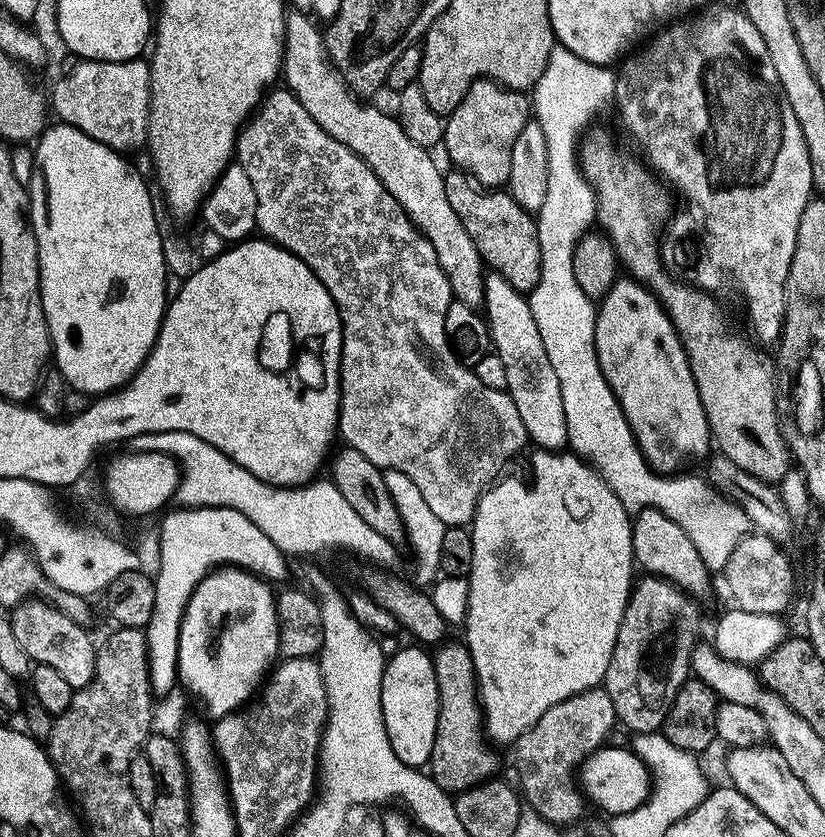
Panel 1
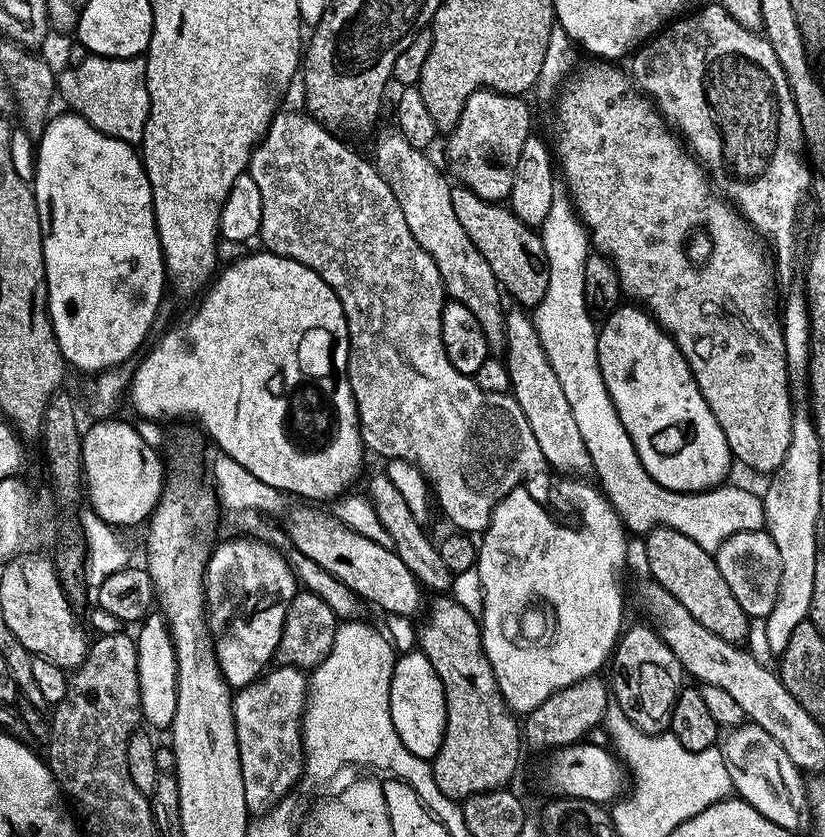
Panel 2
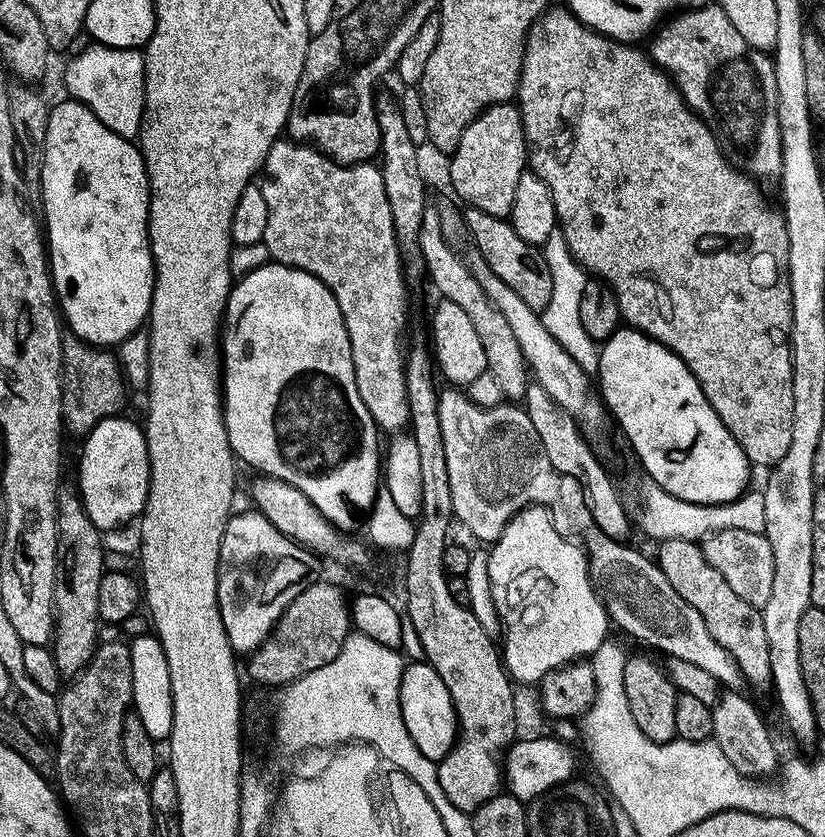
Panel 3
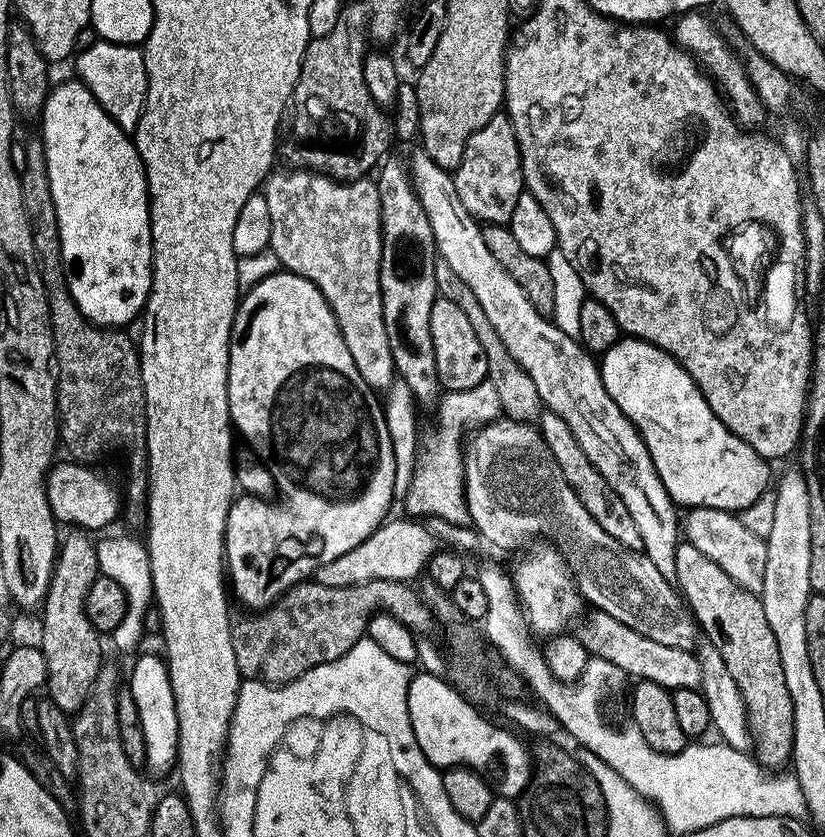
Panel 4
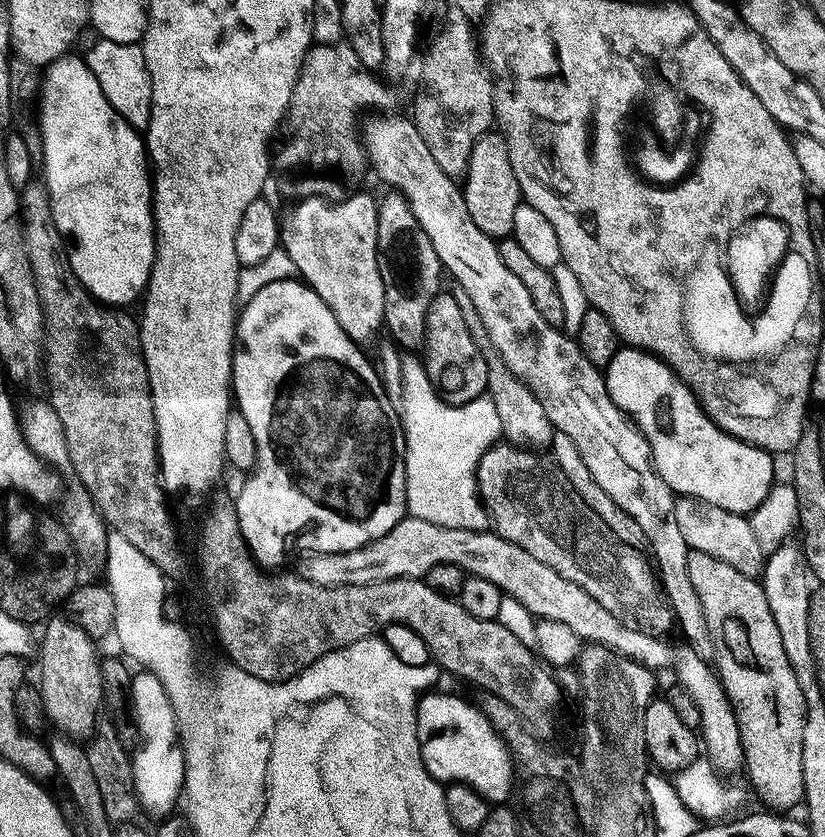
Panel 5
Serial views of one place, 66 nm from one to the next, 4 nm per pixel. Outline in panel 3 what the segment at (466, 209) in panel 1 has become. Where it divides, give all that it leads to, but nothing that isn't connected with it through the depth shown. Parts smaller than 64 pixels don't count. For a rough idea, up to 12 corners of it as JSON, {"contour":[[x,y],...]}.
{"contour":[[468,208],[479,259],[530,310],[554,298],[541,249],[508,220]]}

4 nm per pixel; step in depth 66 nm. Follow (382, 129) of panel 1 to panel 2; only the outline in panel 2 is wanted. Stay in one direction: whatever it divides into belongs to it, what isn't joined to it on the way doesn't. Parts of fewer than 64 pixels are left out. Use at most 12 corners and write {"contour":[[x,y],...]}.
{"contour":[[397,129],[374,163],[445,295],[505,353],[502,289],[454,211],[451,181]]}

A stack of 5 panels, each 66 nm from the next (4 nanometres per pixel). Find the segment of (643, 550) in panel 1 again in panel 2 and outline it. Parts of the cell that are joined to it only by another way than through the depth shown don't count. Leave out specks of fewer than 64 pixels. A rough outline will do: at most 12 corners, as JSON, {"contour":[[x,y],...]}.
{"contour":[[653,528],[651,579],[727,644],[750,618],[715,555],[686,534]]}

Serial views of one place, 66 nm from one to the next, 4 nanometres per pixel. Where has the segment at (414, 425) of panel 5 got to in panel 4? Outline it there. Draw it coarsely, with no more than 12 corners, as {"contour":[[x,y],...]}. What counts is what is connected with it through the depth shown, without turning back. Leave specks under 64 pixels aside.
{"contour":[[489,382],[441,395],[416,461],[407,515],[467,529],[467,428],[501,419]]}

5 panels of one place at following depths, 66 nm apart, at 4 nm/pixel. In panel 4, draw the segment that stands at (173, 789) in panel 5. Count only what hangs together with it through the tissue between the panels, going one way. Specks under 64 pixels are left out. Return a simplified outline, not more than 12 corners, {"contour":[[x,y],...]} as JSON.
{"contour":[[140,657],[128,691],[141,715],[147,767],[179,757],[180,723],[167,663]]}

